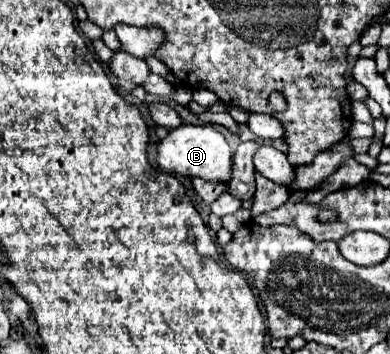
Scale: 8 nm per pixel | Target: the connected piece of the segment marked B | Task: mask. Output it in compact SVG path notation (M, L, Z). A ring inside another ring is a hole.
M186 125L172 129L158 145L156 163L160 169L184 175L184 177L202 177L206 181L228 181L232 173L232 153L220 131L210 125Z

